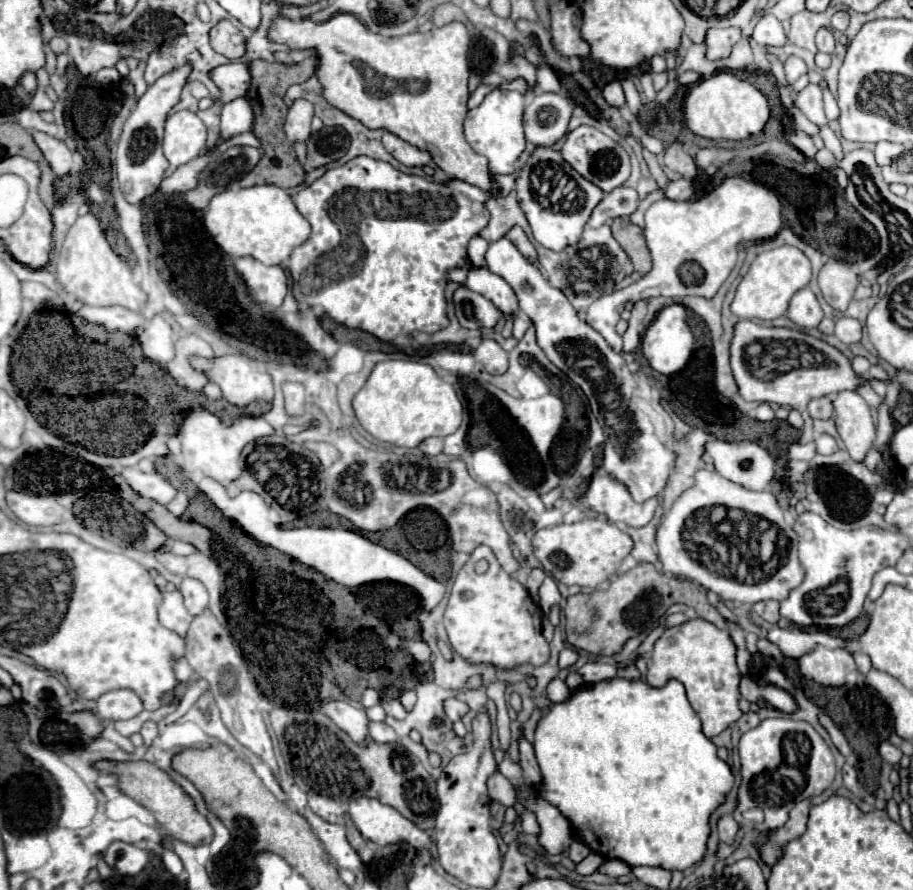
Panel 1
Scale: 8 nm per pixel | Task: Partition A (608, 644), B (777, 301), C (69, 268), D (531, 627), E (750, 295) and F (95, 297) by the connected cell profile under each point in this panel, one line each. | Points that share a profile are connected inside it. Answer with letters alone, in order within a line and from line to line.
A
B E
C F
D

